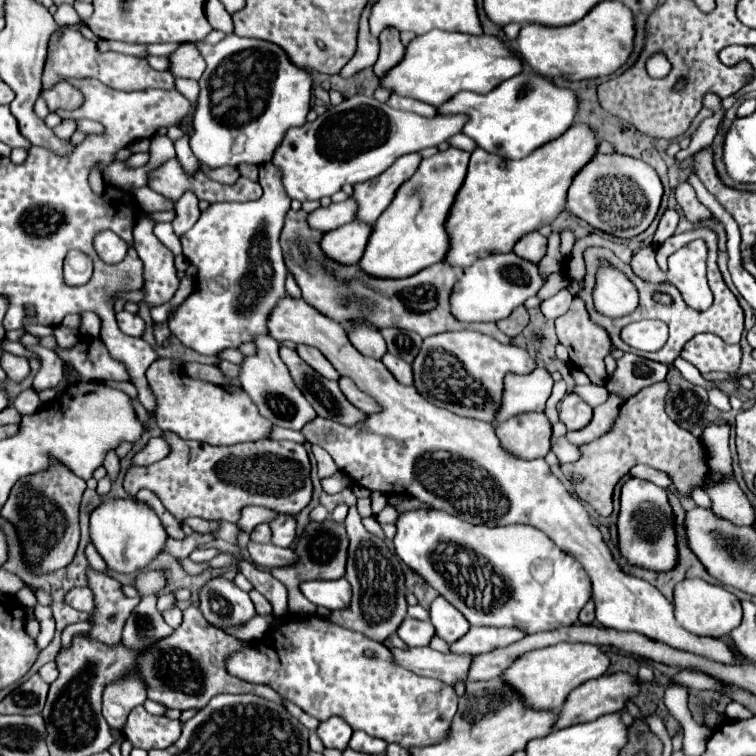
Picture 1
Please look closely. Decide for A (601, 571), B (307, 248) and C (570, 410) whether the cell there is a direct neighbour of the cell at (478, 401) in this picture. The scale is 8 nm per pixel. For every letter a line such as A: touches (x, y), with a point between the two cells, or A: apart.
A: touches (449, 409)
B: touches (470, 330)
C: apart

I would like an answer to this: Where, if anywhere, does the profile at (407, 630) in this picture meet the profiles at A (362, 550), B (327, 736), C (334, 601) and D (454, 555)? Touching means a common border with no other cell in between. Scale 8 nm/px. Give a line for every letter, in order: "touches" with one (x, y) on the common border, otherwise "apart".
A: touches (399, 625)
B: apart
C: apart
D: apart

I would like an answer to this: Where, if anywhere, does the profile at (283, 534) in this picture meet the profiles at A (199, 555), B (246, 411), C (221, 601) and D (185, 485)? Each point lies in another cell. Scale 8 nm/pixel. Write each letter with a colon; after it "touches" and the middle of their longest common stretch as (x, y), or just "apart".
A: apart
B: apart
C: apart
D: touches (285, 513)

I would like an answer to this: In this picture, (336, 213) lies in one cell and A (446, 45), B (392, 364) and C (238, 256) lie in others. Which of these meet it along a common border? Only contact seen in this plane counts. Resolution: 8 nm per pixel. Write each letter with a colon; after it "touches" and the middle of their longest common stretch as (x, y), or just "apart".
A: apart
B: apart
C: apart

